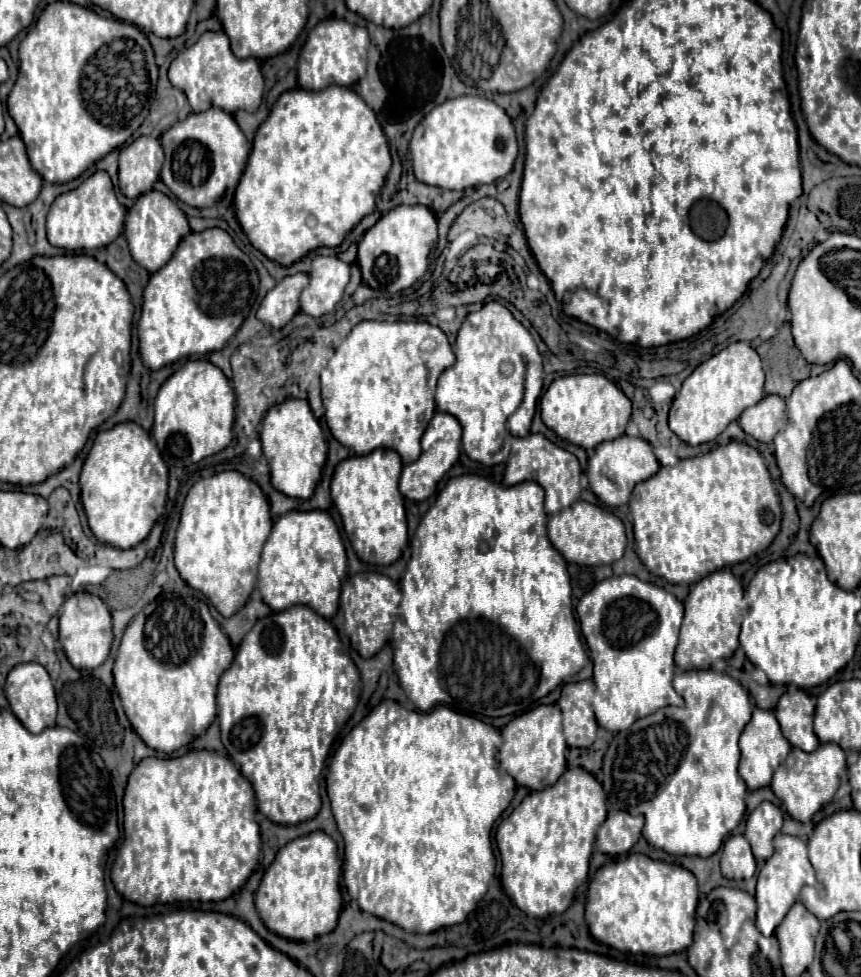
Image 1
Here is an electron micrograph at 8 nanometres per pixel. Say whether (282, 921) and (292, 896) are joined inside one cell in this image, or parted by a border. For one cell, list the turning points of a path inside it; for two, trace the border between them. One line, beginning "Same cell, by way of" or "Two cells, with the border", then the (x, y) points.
Same cell, by way of (287, 925)

